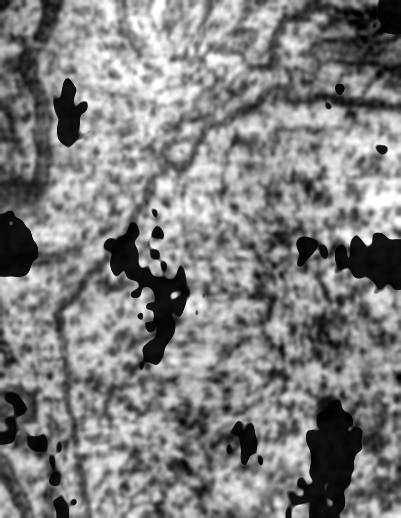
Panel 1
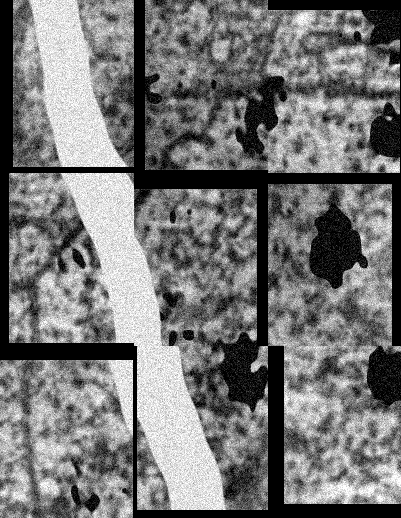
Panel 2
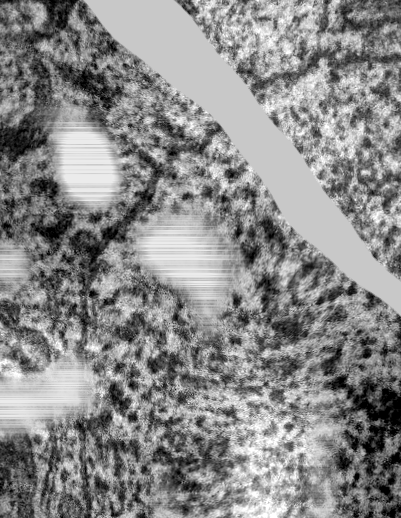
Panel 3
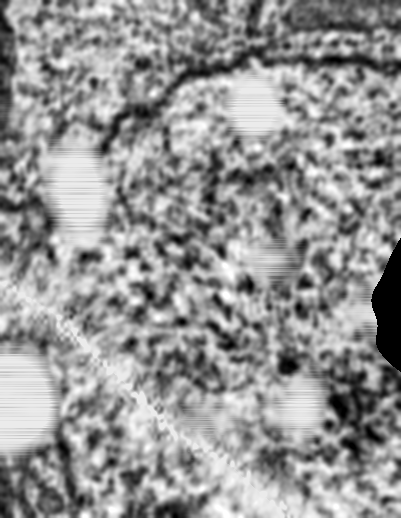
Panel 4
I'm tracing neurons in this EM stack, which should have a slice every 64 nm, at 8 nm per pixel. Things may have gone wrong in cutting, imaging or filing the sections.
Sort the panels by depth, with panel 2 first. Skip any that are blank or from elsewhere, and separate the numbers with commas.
2, 1, 4, 3

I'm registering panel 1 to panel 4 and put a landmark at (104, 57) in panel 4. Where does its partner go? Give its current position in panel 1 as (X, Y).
(135, 118)

